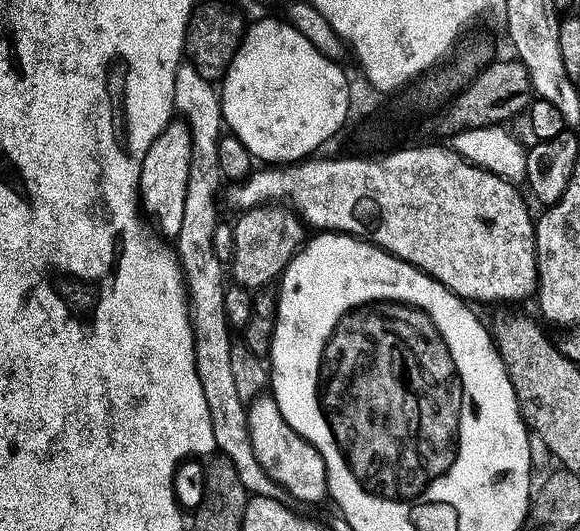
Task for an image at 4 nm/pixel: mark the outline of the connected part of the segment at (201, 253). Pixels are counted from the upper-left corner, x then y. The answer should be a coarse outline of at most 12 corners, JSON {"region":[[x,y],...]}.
{"region":[[184,63],[175,110],[193,135],[176,252],[217,450],[251,496],[284,491],[254,455],[232,372],[214,251],[222,101]]}

